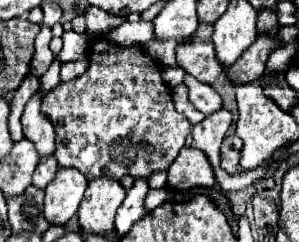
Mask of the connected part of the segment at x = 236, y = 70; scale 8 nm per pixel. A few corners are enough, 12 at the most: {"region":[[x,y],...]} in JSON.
{"region":[[260,34],[256,42],[226,70],[232,82],[260,78],[274,38]]}

